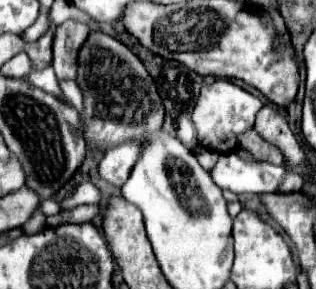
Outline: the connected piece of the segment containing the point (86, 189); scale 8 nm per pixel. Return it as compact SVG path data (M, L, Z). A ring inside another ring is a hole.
M82 183L72 197L60 201L60 209L72 209L80 203L98 203L100 201L100 191L92 183Z

